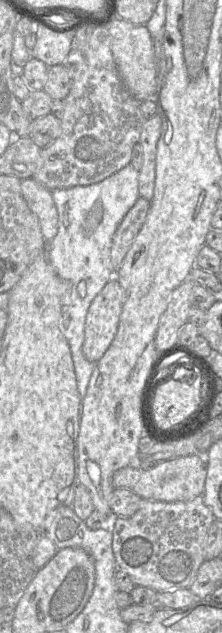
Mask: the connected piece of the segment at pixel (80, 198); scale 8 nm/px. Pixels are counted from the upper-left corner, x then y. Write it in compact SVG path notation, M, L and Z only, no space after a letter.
M131 164L101 182L52 190L58 210L58 232L47 244L46 257L57 275L70 283L70 296L65 297L60 318L60 331L68 340L74 363L80 395L79 420L83 415L83 402L95 364L88 361L82 351L85 320L96 295L114 277L111 264L113 235L139 196L138 171Z

